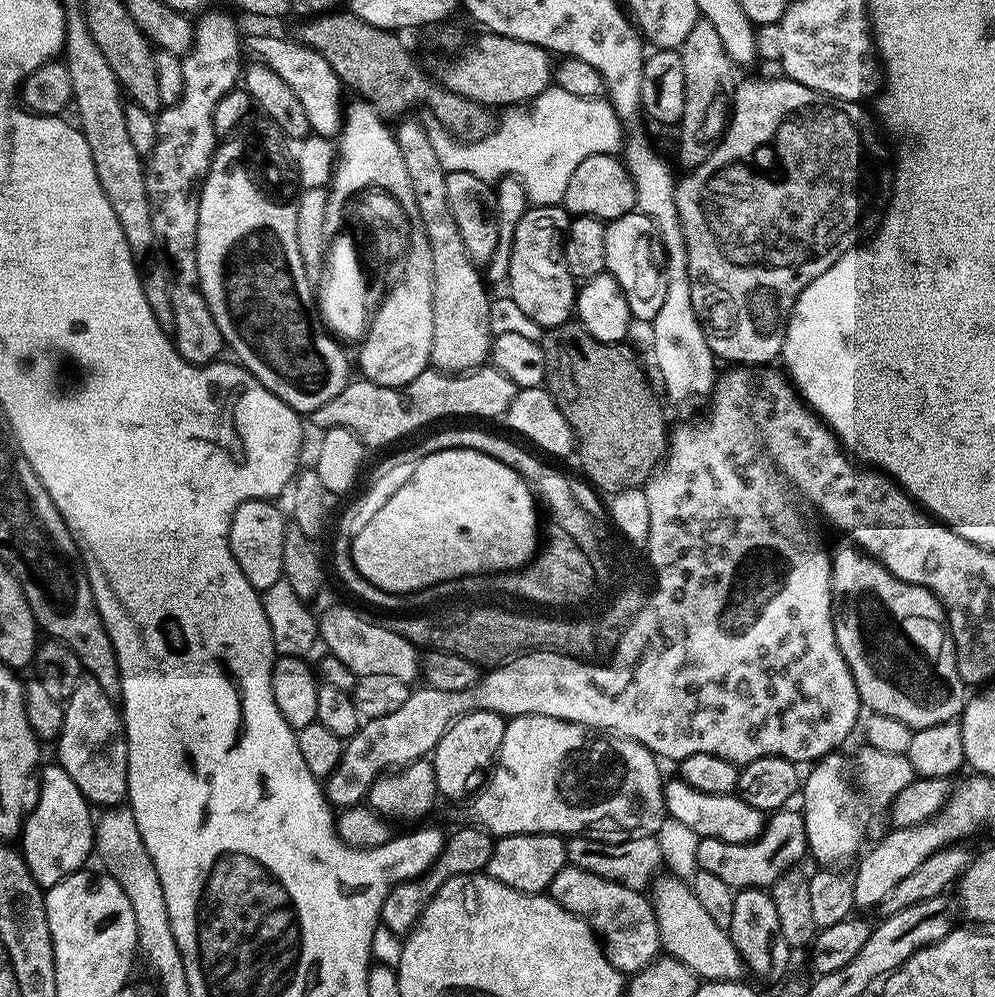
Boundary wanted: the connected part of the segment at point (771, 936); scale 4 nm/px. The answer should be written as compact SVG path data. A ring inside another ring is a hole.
M742 888L735 893L734 914L730 914L730 926L726 931L751 975L753 972L760 980L776 980L787 970L790 949L780 933L774 902L765 889Z

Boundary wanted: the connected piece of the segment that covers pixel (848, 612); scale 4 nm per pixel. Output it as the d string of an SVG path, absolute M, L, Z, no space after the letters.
M855 547L840 548L837 552L831 553L832 561L832 625L834 626L834 638L838 650L842 650L842 658L846 658L850 674L854 678L854 686L860 695L861 705L868 712L877 712L878 714L886 714L890 718L898 718L898 722L902 722L907 728L918 729L926 726L938 726L947 720L956 720L960 713L963 712L966 703L966 685L962 677L958 674L958 666L956 665L956 653L953 645L950 643L950 629L945 623L946 616L945 605L941 604L940 599L932 593L930 588L923 588L917 584L910 582L902 582L894 574L890 574L890 570L886 570L873 556L867 552Z

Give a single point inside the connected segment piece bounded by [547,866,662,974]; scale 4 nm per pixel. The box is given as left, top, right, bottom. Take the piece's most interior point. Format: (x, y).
(622, 918)

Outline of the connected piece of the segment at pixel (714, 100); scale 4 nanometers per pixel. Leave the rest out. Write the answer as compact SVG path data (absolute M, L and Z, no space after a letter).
M697 20L694 30L686 34L686 42L680 44L678 51L682 58L682 71L686 74L686 110L682 110L678 125L680 160L685 164L685 169L691 170L706 162L728 127L738 75L732 59L722 47L720 35L709 20Z

